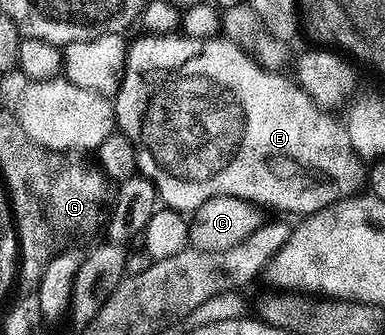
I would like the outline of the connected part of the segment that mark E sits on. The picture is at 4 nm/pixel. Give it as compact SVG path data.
M182 35L142 36L136 41L132 40L129 45L123 82L119 92L113 98L115 123L118 132L124 133L135 145L135 154L139 163L138 172L154 182L155 189L159 192L160 202L166 208L177 209L180 213L187 215L199 209L201 203L205 203L209 199L236 197L252 201L253 204L266 207L268 210L270 210L269 208L280 209L283 213L306 215L321 211L335 201L344 201L347 197L356 196L362 190L359 188L362 185L364 188L368 184L368 170L365 168L363 158L356 155L349 143L346 124L340 118L338 121L335 118L338 116L332 115L328 110L318 109L313 103L313 99L309 99L307 92L290 76L284 75L282 72L271 73L268 69L262 69L241 46L233 44L222 35L209 39L193 39Z

